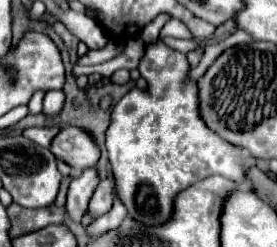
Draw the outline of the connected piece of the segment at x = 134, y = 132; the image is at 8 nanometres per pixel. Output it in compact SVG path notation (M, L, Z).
M157 43L151 47L147 45L147 51L139 63L139 73L147 81L147 89L131 89L113 107L113 113L111 113L111 125L107 129L105 147L109 153L111 171L115 175L115 189L117 189L119 199L125 203L129 215L135 221L141 221L145 225L165 223L173 211L171 209L173 197L185 187L209 175L221 175L241 187L257 191L251 179L247 177L247 169L255 167L257 159L249 153L245 155L243 149L227 143L213 129L207 127L199 111L199 79L191 79L189 71L191 71L191 65L185 53L169 49L163 43Z

